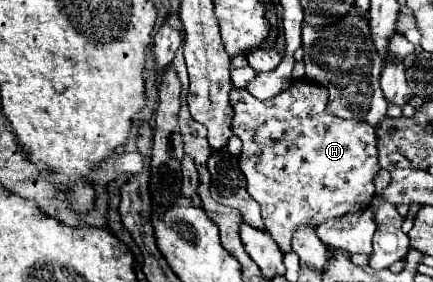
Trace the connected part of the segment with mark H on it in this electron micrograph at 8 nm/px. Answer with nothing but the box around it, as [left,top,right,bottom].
[230,78,380,254]

